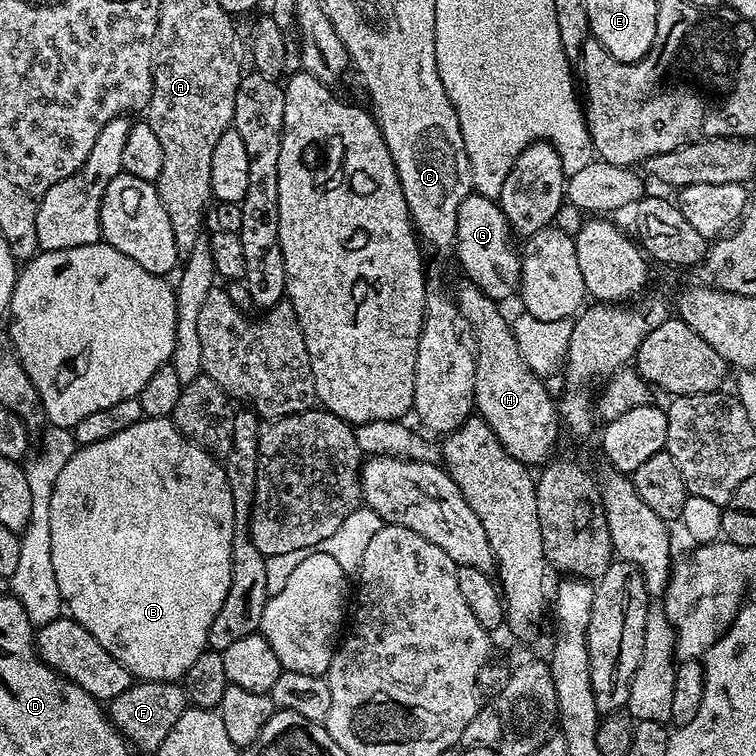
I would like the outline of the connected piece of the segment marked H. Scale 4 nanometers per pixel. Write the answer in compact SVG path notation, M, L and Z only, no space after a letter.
M463 282L454 288L454 299L459 319L472 331L471 343L474 345L476 369L474 370L474 394L476 395L475 411L480 419L485 420L498 434L498 442L502 442L504 449L514 458L518 458L529 466L540 466L557 451L556 439L562 436L560 423L560 410L554 396L548 393L548 388L543 379L526 366L526 358L522 358L522 350L518 350L518 342L512 333L509 317L504 317L504 312L499 303L491 300L478 286L470 282Z

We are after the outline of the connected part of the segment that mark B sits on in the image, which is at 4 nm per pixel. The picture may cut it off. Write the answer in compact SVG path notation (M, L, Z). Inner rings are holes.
M145 418L103 442L77 447L62 474L58 474L58 482L54 482L54 494L50 494L50 558L54 558L54 575L58 578L58 590L67 615L90 630L90 634L94 634L94 638L98 638L98 642L102 642L102 646L106 646L106 650L114 654L114 658L118 658L137 681L179 681L190 666L194 666L198 654L206 651L210 626L214 626L214 618L218 618L218 610L222 610L222 602L226 602L230 590L233 542L234 498L228 493L223 463L189 442L168 418Z

